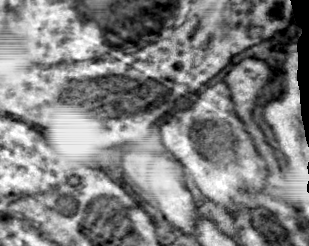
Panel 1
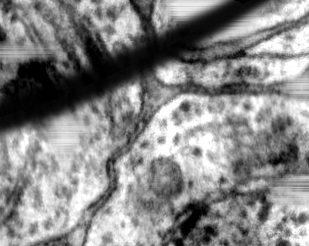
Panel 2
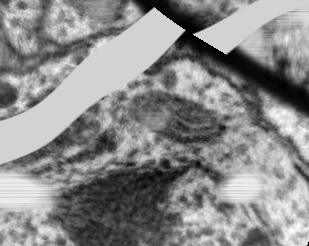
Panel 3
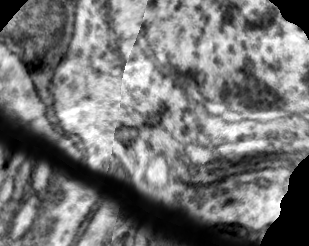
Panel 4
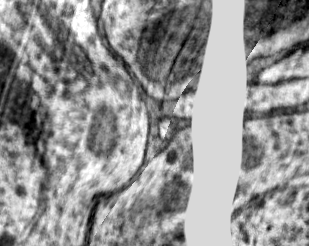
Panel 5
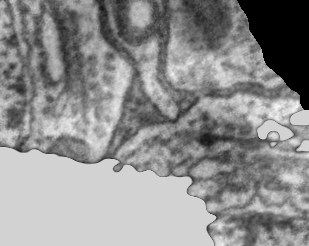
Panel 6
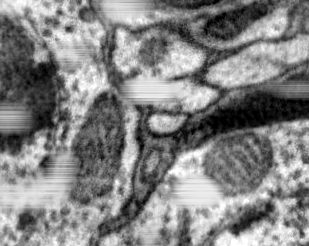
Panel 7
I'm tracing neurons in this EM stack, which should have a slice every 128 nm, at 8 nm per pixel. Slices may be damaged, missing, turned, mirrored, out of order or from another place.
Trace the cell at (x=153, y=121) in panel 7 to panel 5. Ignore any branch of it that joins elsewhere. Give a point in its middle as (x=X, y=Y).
(x=286, y=96)

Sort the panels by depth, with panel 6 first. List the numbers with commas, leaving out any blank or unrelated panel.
6, 4, 2, 5, 3, 1, 7

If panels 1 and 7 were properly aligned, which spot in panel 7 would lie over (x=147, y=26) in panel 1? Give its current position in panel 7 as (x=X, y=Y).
(x=41, y=75)

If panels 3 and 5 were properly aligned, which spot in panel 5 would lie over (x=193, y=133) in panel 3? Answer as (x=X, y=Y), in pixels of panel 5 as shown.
(x=97, y=153)

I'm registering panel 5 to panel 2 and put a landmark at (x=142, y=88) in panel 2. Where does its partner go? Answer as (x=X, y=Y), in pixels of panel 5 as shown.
(x=143, y=137)

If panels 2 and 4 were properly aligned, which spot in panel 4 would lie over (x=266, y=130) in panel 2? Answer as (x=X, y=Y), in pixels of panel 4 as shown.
(x=36, y=224)

